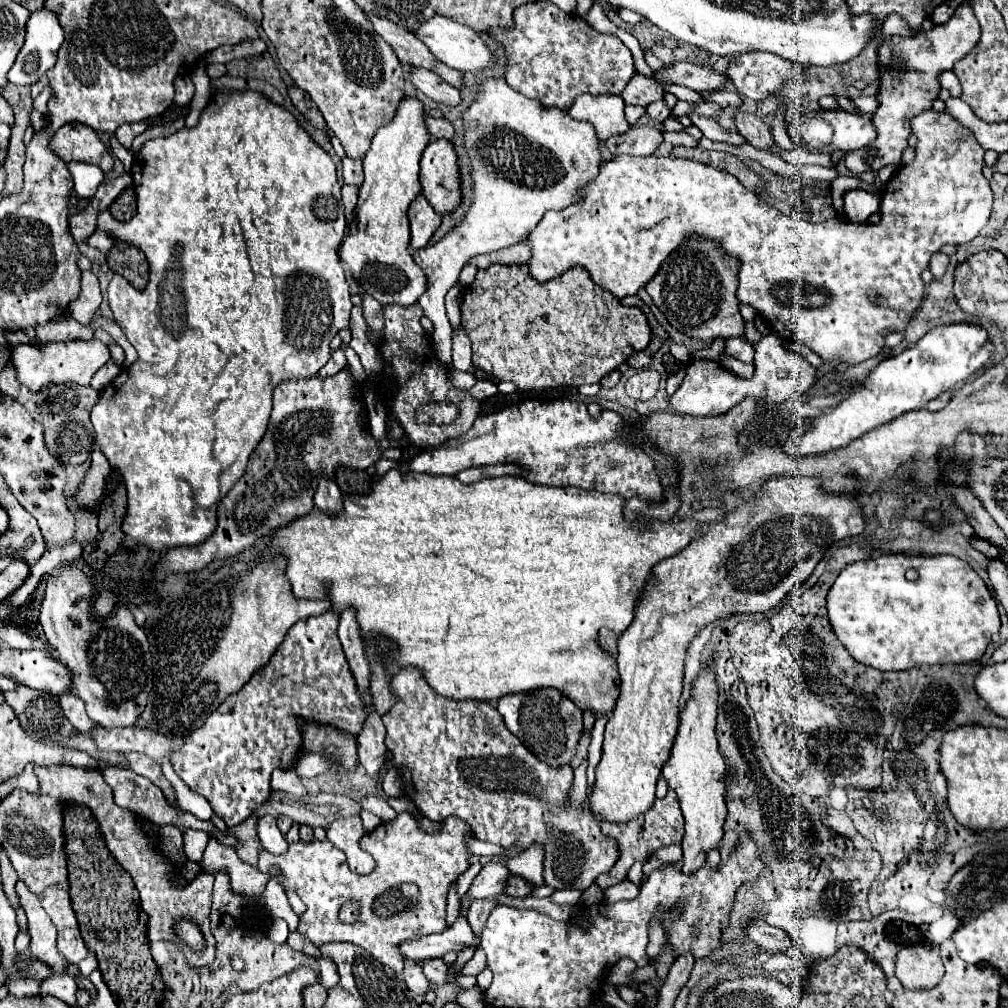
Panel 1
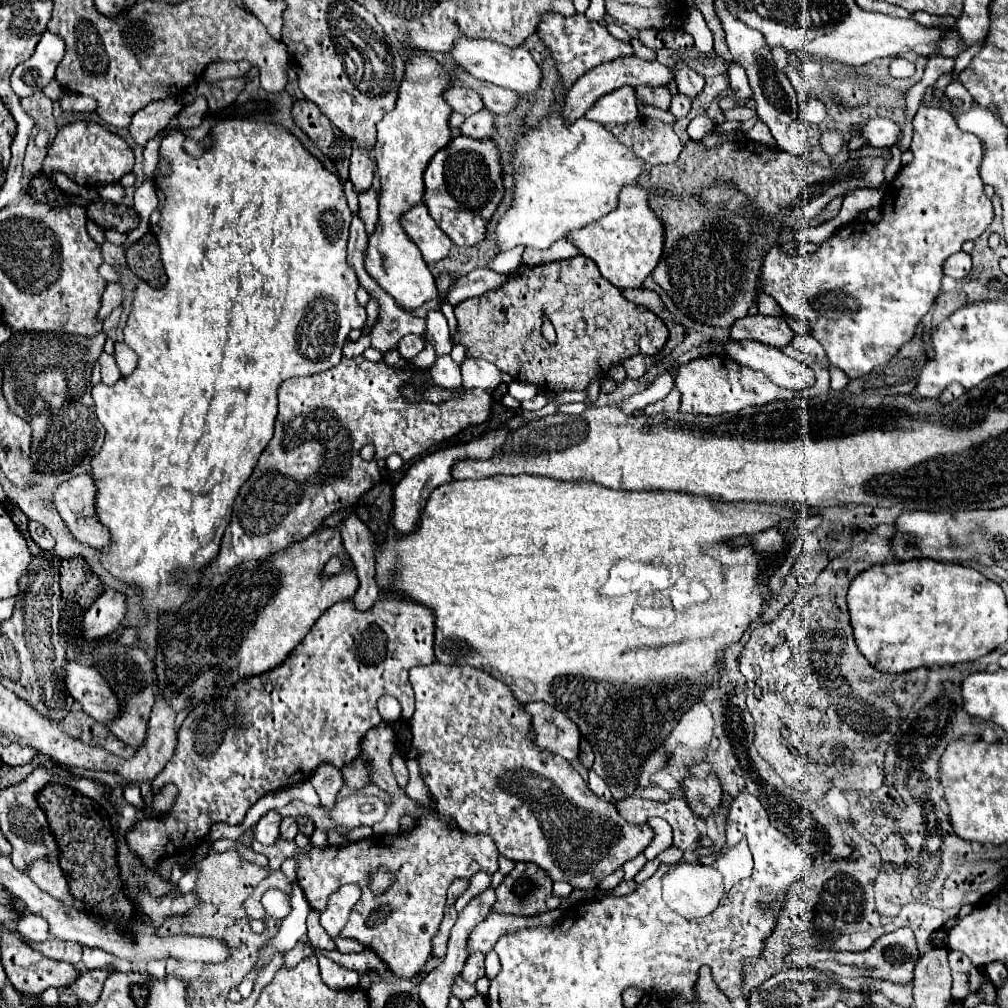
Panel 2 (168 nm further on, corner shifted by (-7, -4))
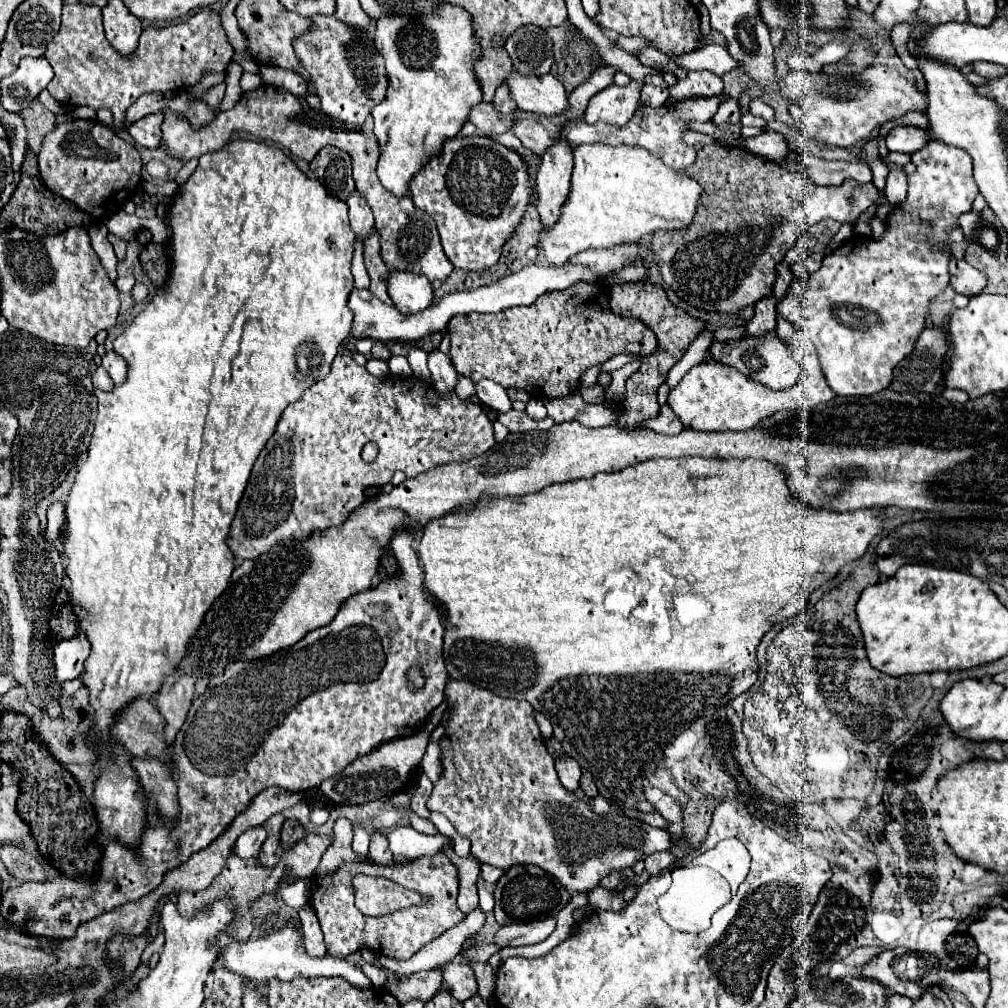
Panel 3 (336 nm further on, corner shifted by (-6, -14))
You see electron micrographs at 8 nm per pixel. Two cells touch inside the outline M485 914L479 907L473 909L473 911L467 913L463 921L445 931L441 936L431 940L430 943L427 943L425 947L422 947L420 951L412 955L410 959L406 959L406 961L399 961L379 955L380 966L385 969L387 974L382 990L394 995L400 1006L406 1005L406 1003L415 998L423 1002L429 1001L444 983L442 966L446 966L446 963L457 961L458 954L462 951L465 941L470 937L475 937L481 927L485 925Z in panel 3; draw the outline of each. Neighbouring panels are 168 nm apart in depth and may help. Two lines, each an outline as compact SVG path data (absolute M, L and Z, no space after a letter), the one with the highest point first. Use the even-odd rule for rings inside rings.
M479 907L473 909L467 913L463 921L431 940L406 961L379 955L380 966L385 970L392 971L392 974L409 976L418 971L434 970L434 968L446 966L446 963L457 961L465 941L470 937L475 937L481 927L485 925L485 914Z
M442 966L434 970L418 971L409 976L392 974L389 970L385 970L385 973L387 979L382 990L394 995L400 1006L406 1005L415 998L423 1002L429 1001L444 983Z

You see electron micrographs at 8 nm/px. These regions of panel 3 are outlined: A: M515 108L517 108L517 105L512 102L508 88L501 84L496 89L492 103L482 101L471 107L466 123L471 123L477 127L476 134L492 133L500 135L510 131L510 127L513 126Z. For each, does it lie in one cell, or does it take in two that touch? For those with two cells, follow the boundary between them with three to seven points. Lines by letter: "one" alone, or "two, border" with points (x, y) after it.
A: two, border (492, 103), (492, 107), (500, 115), (512, 114)

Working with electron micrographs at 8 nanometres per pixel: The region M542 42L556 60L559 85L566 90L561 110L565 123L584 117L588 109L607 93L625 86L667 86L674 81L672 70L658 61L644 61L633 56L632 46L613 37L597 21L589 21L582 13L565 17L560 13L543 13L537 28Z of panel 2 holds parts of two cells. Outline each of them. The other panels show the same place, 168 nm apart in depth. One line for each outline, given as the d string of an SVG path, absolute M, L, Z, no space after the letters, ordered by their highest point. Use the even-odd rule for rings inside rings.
M556 12L543 13L537 33L554 56L559 85L566 91L570 90L570 86L589 69L594 69L597 65L609 63L615 59L633 56L632 46L628 42L619 41L599 22L589 21L584 14L578 12L569 17Z
M636 56L623 57L621 59L615 59L609 63L597 65L594 69L589 69L587 73L584 73L582 77L574 82L570 86L570 90L565 92L565 98L563 103L563 109L561 110L561 116L565 123L573 123L579 117L584 117L584 114L588 112L588 109L607 93L611 93L616 89L621 89L625 86L632 88L639 88L639 86L667 86L670 82L674 81L672 70L669 70L666 65L658 61L644 61Z

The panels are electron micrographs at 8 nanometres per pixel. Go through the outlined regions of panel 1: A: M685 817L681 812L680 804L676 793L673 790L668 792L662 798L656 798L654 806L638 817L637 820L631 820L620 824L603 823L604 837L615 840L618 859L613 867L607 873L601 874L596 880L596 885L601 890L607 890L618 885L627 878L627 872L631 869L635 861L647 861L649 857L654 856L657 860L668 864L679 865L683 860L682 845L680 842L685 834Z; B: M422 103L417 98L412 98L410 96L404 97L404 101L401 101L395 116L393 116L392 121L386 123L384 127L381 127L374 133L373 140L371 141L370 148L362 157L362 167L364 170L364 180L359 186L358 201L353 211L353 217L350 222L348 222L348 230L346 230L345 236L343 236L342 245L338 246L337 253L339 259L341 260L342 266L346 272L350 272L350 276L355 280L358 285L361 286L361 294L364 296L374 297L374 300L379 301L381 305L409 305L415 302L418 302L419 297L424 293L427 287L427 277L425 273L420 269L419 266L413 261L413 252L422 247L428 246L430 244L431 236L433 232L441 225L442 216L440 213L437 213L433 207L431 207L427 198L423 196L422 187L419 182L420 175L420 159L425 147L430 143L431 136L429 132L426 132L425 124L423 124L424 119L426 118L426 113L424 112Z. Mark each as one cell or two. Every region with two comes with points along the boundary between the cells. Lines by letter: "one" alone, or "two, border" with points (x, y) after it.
A: two, border (679, 844), (669, 843), (661, 846), (653, 855)
B: two, border (420, 192), (410, 202), (406, 213), (409, 221), (409, 247), (413, 251)

